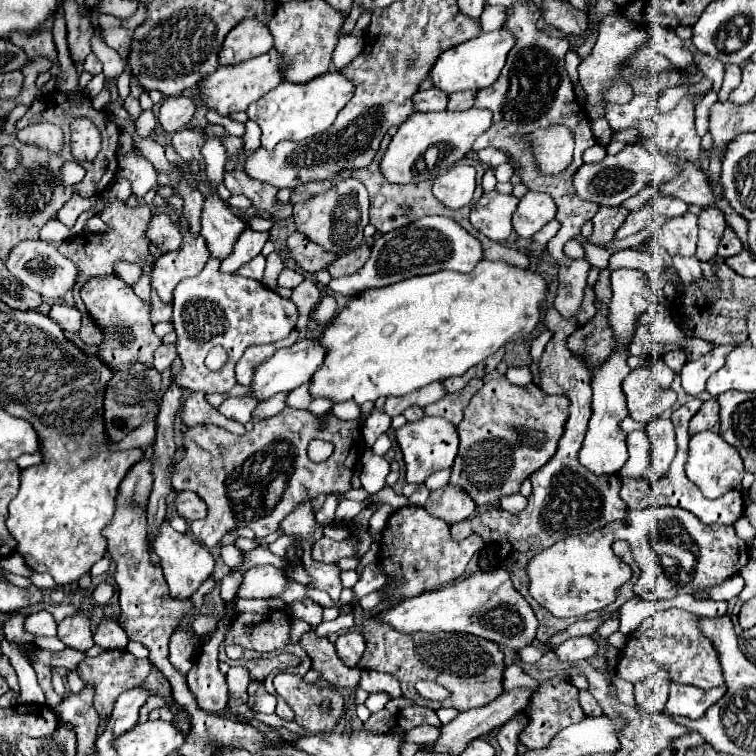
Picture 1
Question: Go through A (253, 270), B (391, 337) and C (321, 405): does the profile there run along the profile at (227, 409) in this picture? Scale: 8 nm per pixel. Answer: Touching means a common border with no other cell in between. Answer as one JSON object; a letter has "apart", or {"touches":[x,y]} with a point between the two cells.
{"A":"apart","B":{"touches":[254,398]},"C":"apart"}

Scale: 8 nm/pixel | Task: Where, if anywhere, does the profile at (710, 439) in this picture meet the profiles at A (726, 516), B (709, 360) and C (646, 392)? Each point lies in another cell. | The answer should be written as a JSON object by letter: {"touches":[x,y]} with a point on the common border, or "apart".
{"A":{"touches":[695,483]},"B":"apart","C":"apart"}

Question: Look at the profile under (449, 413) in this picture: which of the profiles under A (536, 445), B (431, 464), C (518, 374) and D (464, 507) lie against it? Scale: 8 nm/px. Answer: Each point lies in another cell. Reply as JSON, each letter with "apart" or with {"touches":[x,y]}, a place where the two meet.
{"A":{"touches":[469,401]},"B":{"touches":[443,419]},"C":"apart","D":"apart"}

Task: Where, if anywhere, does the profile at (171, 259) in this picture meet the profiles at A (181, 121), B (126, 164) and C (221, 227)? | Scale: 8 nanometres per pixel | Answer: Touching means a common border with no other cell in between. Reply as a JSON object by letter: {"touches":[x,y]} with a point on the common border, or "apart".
{"A":"apart","B":"apart","C":{"touches":[206,244]}}

